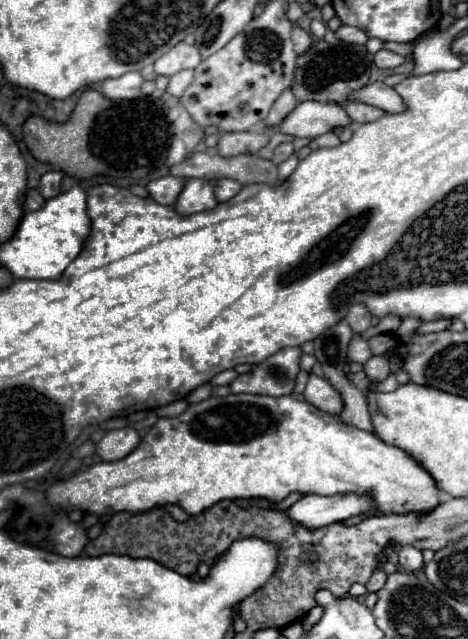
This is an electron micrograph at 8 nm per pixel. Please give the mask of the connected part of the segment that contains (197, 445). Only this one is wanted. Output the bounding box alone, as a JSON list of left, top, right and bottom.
[46,394,440,514]

